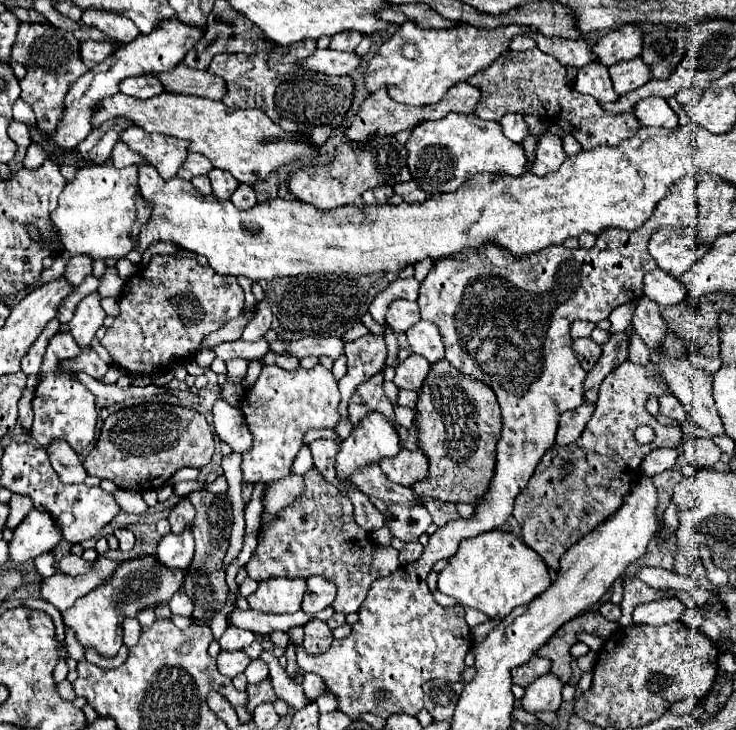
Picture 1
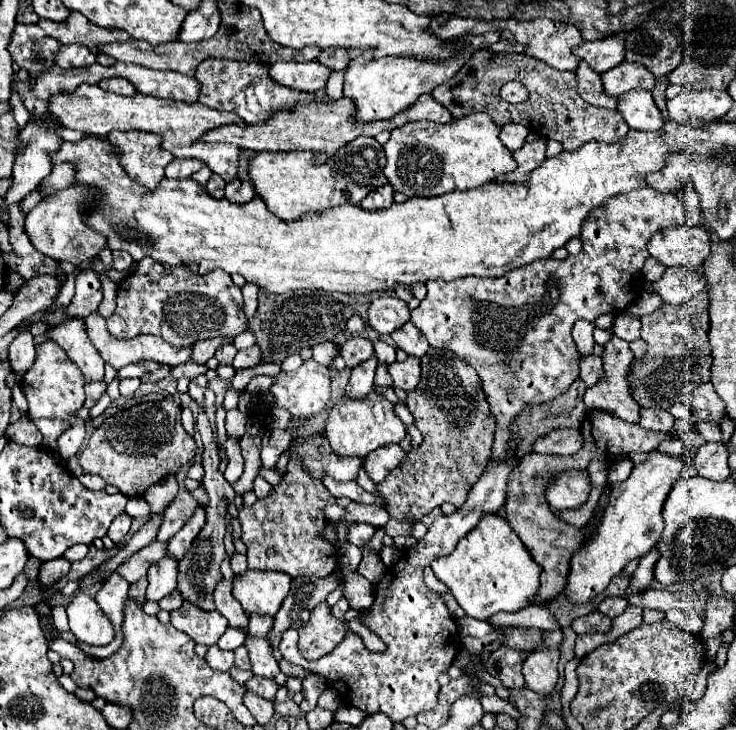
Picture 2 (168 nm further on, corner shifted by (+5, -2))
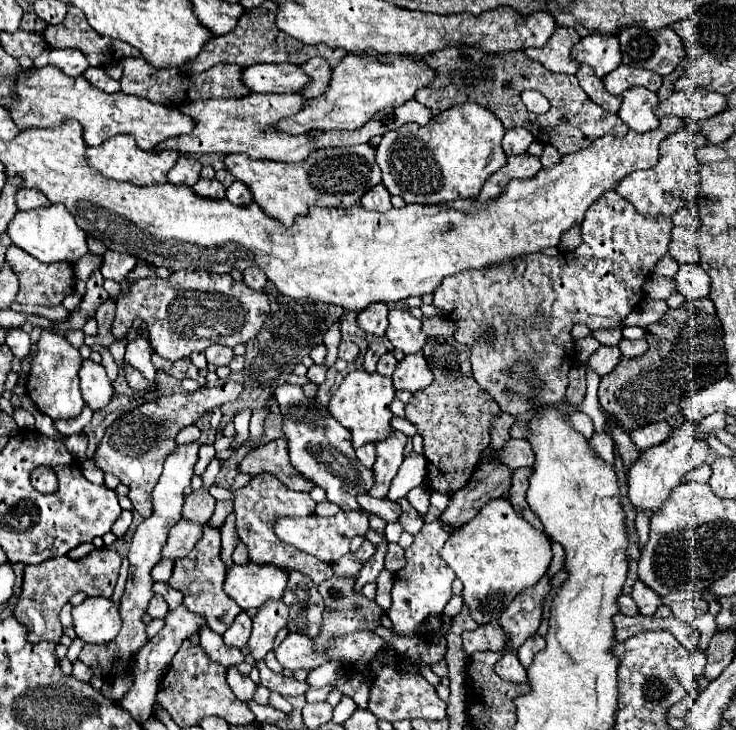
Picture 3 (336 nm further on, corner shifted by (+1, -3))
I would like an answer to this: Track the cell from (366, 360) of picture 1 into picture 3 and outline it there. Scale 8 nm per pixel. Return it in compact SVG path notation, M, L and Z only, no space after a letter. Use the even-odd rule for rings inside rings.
M341 340L339 342L339 358L341 360L347 360L347 362L353 362L359 354L359 346L355 342L349 342L349 340Z

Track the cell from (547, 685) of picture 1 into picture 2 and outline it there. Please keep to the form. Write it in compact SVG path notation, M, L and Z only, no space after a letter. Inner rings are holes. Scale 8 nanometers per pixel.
M541 647L533 653L529 653L525 665L523 665L523 675L527 689L539 693L539 695L549 695L553 693L559 671L557 671L557 661L559 661L559 651L557 649L547 649Z

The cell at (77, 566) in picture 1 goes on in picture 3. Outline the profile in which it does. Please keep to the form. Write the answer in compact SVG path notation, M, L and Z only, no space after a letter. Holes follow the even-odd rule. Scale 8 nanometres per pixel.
M95 548L91 554L71 560L69 556L45 560L41 564L27 564L23 572L21 596L11 612L27 630L27 642L59 642L63 636L63 626L59 622L59 610L69 602L69 598L77 592L85 592L87 596L105 596L111 598L117 576L119 576L121 556L111 548Z

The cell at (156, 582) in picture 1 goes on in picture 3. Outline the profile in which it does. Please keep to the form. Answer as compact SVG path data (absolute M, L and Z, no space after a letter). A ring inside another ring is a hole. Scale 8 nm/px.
M85 598L83 604L73 608L73 628L89 644L111 642L119 634L121 624L119 604L111 602L111 598Z

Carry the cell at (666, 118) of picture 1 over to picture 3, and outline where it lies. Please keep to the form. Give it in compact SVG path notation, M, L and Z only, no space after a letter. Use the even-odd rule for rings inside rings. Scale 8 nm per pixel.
M629 88L623 94L619 118L635 132L649 132L659 126L659 118L653 114L657 106L657 94L647 88Z

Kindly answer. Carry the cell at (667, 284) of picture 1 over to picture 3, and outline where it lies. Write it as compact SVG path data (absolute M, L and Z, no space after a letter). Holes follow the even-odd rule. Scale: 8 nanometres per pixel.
M685 264L679 268L677 276L677 290L687 298L687 300L699 300L709 296L711 292L711 278L699 264Z

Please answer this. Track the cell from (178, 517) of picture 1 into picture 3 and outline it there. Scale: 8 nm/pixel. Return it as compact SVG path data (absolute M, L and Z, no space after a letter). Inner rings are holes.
M205 526L205 534L203 534L201 542L197 542L197 546L185 558L175 562L173 574L169 578L169 586L181 590L183 604L187 610L203 616L211 630L223 634L233 624L233 620L241 612L241 608L223 592L223 580L225 580L227 568L225 568L223 560L219 558L219 550L221 550L219 532Z

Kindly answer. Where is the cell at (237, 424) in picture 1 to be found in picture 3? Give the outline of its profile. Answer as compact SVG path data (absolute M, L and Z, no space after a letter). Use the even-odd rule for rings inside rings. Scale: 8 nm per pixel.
M231 514L231 516L227 518L227 522L223 524L223 530L221 530L221 560L223 560L227 566L233 564L231 554L233 554L233 550L237 548L237 544L239 544L239 534L237 534L237 530L235 530L235 518L233 518L233 514Z

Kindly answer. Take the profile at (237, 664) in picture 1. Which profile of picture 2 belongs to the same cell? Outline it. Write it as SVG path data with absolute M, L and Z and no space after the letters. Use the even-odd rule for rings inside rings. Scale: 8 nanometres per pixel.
M213 645L213 647L209 647L205 661L215 671L229 671L231 667L235 667L235 653L233 651L221 651L217 645Z

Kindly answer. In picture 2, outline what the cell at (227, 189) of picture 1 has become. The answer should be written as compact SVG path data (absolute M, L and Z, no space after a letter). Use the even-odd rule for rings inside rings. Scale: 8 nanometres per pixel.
M213 173L205 189L207 189L207 193L209 193L211 197L215 197L215 199L223 199L223 193L225 193L225 181L223 181L223 177L217 175L217 173Z

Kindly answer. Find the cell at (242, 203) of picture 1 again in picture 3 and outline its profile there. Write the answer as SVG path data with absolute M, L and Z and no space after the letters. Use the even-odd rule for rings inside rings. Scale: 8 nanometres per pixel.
M233 182L227 188L227 200L235 206L249 206L253 196L249 194L249 190L245 190L245 186L241 186L241 182Z

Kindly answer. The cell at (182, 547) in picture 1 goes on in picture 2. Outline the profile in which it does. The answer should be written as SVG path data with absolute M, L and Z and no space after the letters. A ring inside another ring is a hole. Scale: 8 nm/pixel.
M165 555L161 561L151 565L147 571L149 587L147 587L147 601L159 601L165 595L177 589L177 575L179 575L179 561L171 555Z

